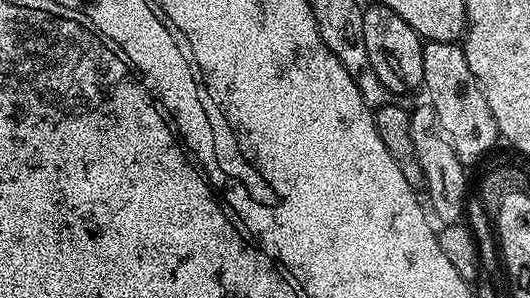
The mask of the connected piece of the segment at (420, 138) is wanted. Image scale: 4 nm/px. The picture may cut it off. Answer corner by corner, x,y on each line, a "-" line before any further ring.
422,102
416,109
410,111
411,118
411,142
415,142
415,158
419,158
419,166
423,166
423,178
425,179
424,191
429,192
428,207
433,207
432,215
438,216
442,225
455,224
462,219
467,208
467,195
465,196
465,172
466,165
462,164
455,154
455,146
451,146
451,138
439,126
439,115
435,114
433,105

